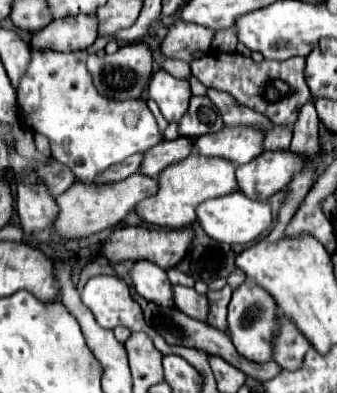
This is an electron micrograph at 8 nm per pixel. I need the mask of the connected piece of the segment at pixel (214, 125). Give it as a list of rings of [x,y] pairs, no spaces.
[[[192,96],[186,116],[178,122],[178,134],[188,138],[198,138],[208,132],[218,132],[224,126],[220,112],[206,96]]]

